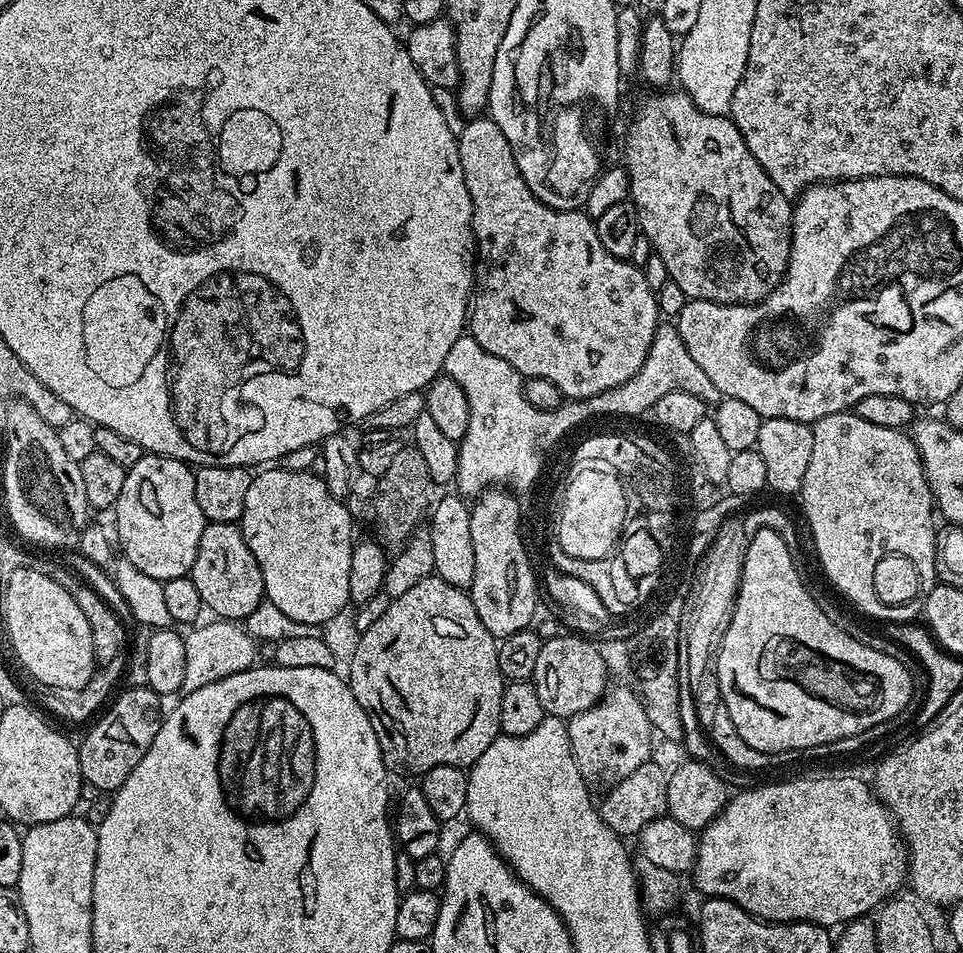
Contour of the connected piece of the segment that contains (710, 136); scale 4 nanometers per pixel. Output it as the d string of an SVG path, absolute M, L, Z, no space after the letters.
M670 90L653 91L653 96L648 96L636 108L632 116L632 125L628 128L628 137L624 140L623 167L628 169L628 187L630 199L636 205L640 231L650 242L653 253L662 258L668 271L668 279L678 282L682 294L686 294L689 300L705 300L715 304L757 304L764 300L778 287L784 277L784 271L788 268L790 258L790 246L792 245L792 210L793 201L770 182L766 170L758 166L758 158L750 154L742 134L734 126L734 122L727 115L711 116L698 106L684 93L683 90L668 92Z

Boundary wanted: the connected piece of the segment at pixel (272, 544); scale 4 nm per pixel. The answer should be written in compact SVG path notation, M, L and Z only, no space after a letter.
M268 466L257 471L250 482L250 491L246 493L246 506L242 510L238 527L246 546L250 546L250 554L258 562L262 570L262 582L264 583L264 595L275 606L278 606L282 613L289 618L294 618L297 622L327 625L327 620L332 620L344 607L349 607L350 601L350 558L352 557L352 546L354 535L352 536L352 516L348 513L347 503L343 499L336 497L327 489L326 482L316 473L309 470L307 472L291 472L282 466Z

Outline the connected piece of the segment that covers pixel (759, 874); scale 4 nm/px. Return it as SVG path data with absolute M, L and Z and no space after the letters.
M804 776L801 780L784 780L781 784L760 784L757 788L748 788L745 792L740 792L729 799L728 804L721 810L713 820L705 826L699 833L696 841L696 862L694 867L694 875L696 874L696 888L701 892L701 897L715 898L718 900L732 900L742 910L746 910L752 916L755 916L758 920L766 920L769 922L775 922L778 924L791 924L793 922L803 922L806 924L818 924L821 926L843 926L848 923L849 920L858 920L867 917L869 914L875 913L879 909L880 905L885 900L889 899L900 887L905 887L908 879L908 849L888 811L883 804L880 803L880 799L876 797L875 791L871 787L868 788L859 780L856 776Z

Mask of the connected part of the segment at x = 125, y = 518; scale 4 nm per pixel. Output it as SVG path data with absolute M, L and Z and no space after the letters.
M146 454L141 460L134 462L134 466L126 471L126 482L122 482L122 494L118 494L114 505L114 536L116 540L120 539L118 548L122 556L150 578L173 580L189 575L192 571L194 558L198 554L198 542L202 542L202 530L206 523L202 506L198 506L198 498L194 494L195 477L195 471L184 461L151 454Z

